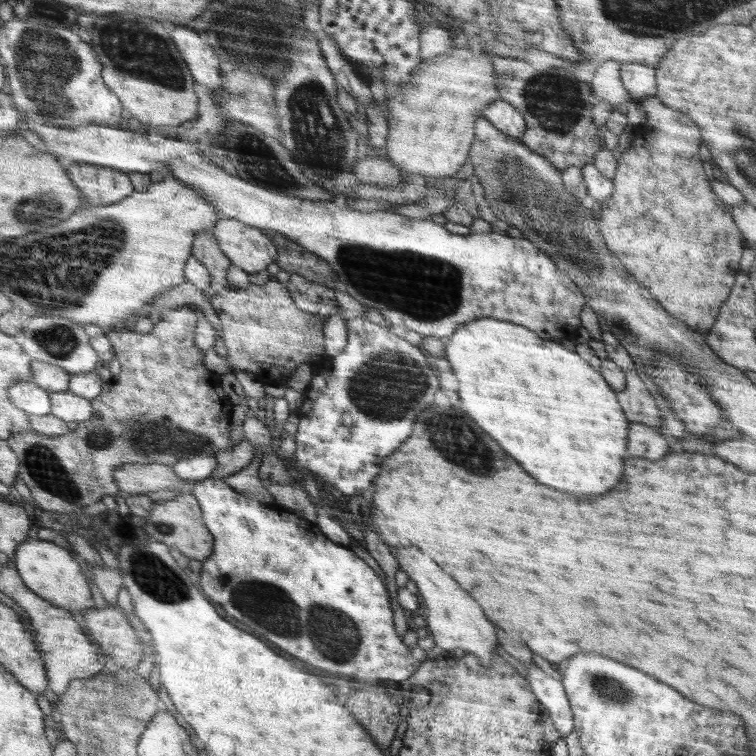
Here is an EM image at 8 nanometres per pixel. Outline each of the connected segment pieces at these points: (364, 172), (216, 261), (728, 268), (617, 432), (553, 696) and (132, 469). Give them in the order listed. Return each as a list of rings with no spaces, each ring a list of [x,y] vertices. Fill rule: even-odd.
[[[373,154],[363,157],[362,160],[356,160],[352,173],[365,186],[370,184],[379,188],[395,188],[405,184],[398,167],[392,161]]]
[[[210,229],[197,235],[193,253],[198,261],[202,261],[206,265],[213,289],[225,290],[230,287],[228,272],[232,264],[229,257],[221,251],[221,247]]]
[[[655,95],[640,103],[646,111],[646,122],[650,124],[656,120],[654,124],[662,126],[662,130],[642,146],[630,145],[617,159],[616,177],[613,179],[615,190],[609,200],[600,203],[601,233],[610,251],[626,260],[630,274],[638,276],[638,280],[642,280],[642,284],[646,284],[646,288],[662,300],[662,308],[666,308],[666,312],[698,333],[708,334],[736,286],[737,276],[742,274],[742,256],[750,252],[752,242],[746,240],[746,235],[738,228],[733,208],[717,196],[704,174],[702,160],[698,156],[702,142],[700,128],[692,122],[692,118],[670,108]]]
[[[486,318],[486,320],[476,320],[474,324],[464,324],[460,326],[452,334],[448,335],[446,342],[446,350],[444,358],[450,363],[454,375],[458,380],[458,396],[460,396],[460,408],[470,414],[474,420],[478,420],[478,424],[482,424],[482,428],[486,428],[486,432],[490,432],[490,436],[494,436],[494,440],[498,440],[502,444],[502,448],[506,448],[506,452],[510,452],[510,456],[514,456],[522,468],[526,468],[526,472],[530,472],[530,476],[538,476],[538,480],[542,480],[542,484],[548,484],[552,488],[558,488],[562,492],[570,492],[572,496],[586,496],[586,498],[598,498],[606,492],[610,492],[624,476],[624,458],[626,458],[626,442],[628,442],[629,425],[631,424],[625,416],[623,409],[617,401],[617,391],[612,390],[612,386],[605,380],[605,377],[597,370],[594,370],[586,360],[580,358],[576,351],[566,350],[564,346],[560,346],[560,342],[546,340],[539,337],[537,333],[526,330],[524,326],[518,324],[510,324],[504,320],[494,320],[494,318]]]
[[[530,661],[530,665],[525,666],[525,669],[530,689],[546,708],[556,730],[562,737],[568,736],[573,731],[573,712],[562,682],[554,680],[534,661]]]
[[[126,464],[118,468],[114,472],[113,477],[116,478],[118,487],[121,488],[118,494],[124,497],[130,495],[146,495],[149,492],[176,488],[176,486],[184,486],[188,484],[189,480],[179,478],[176,472],[172,469],[172,465],[166,466],[164,464]]]

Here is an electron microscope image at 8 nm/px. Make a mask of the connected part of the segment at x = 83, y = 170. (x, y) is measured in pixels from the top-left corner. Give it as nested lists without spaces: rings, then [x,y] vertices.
[[[76,163],[70,168],[70,174],[88,197],[90,207],[109,206],[137,194],[129,172],[119,171],[118,168]]]

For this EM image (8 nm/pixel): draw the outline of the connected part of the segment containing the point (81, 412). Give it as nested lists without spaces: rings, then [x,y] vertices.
[[[72,391],[52,392],[53,414],[66,422],[82,423],[94,415],[90,400]]]

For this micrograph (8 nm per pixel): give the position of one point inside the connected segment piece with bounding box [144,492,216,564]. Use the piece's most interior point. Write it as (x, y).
(178, 523)

